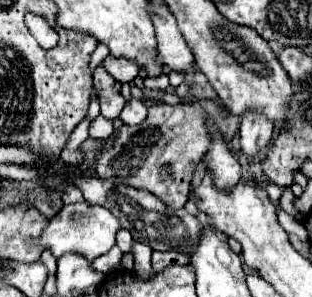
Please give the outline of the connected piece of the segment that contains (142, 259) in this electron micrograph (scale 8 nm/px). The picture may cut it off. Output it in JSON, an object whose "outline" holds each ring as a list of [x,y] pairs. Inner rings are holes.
{"outline":[[[134,243],[132,255],[134,255],[134,273],[142,279],[150,279],[154,275],[154,271],[150,271],[150,247],[146,247],[144,243]]]}

